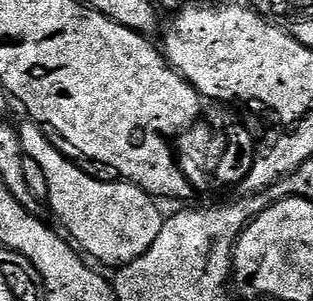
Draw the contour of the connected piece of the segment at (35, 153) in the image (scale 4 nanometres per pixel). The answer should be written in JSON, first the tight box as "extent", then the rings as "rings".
{"extent":[21,129,164,268],"rings":[[[33,129],[21,131],[22,151],[26,153],[27,158],[36,160],[36,164],[40,164],[40,168],[44,168],[44,180],[48,180],[46,198],[48,203],[50,202],[50,210],[58,217],[59,224],[71,234],[69,237],[76,243],[77,249],[81,253],[91,253],[92,256],[96,256],[96,259],[102,261],[107,268],[121,268],[132,260],[144,256],[144,252],[148,252],[148,248],[152,248],[156,236],[160,236],[160,228],[164,221],[164,213],[162,214],[161,208],[158,207],[161,205],[156,201],[154,195],[142,190],[135,182],[125,180],[101,182],[100,179],[93,178],[88,171],[81,170],[74,162],[69,162],[50,143],[51,135],[45,129]]]}

